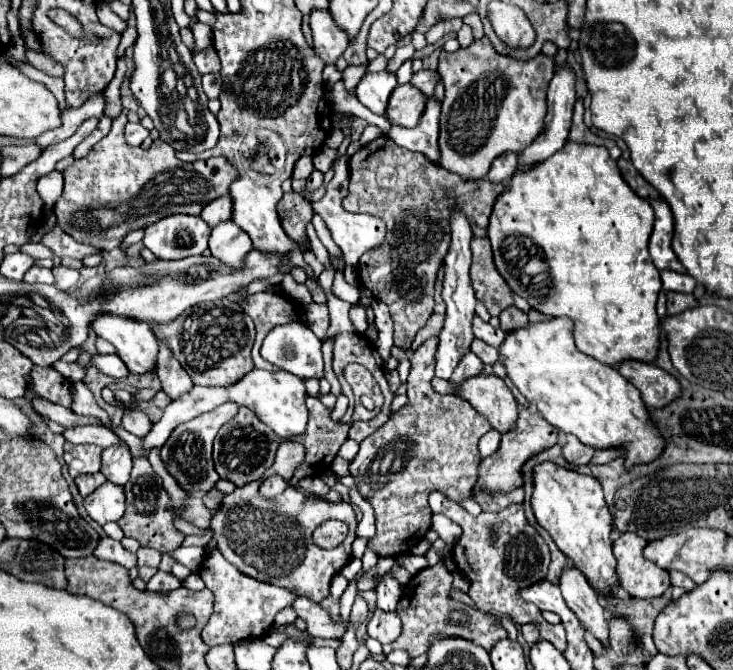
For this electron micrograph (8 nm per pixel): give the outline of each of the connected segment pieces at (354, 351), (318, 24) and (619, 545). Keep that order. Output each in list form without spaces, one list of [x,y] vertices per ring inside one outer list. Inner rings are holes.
[[[336,335],[334,339],[334,373],[336,377],[340,379],[340,385],[342,385],[342,393],[350,399],[350,407],[348,407],[348,413],[342,417],[342,423],[352,423],[352,413],[354,413],[354,397],[352,397],[352,389],[350,385],[344,381],[342,377],[342,369],[348,365],[348,363],[360,363],[364,365],[372,375],[374,379],[378,381],[378,385],[382,387],[382,393],[384,393],[384,407],[382,411],[378,413],[378,419],[372,419],[370,421],[370,433],[374,433],[390,415],[390,401],[394,397],[394,393],[390,391],[388,387],[388,381],[384,377],[384,369],[376,363],[374,355],[372,355],[372,347],[370,347],[370,341],[362,335]]]
[[[312,9],[310,27],[314,35],[314,51],[324,63],[336,63],[336,59],[348,47],[348,33],[336,25],[328,9]]]
[[[620,533],[620,537],[612,543],[612,553],[618,561],[616,575],[620,587],[626,589],[632,597],[650,599],[662,595],[668,585],[668,571],[658,569],[656,563],[642,557],[646,541],[636,533]]]

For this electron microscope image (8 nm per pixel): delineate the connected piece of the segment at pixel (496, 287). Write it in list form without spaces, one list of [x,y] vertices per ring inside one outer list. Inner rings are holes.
[[[480,237],[472,239],[470,277],[476,289],[476,297],[484,301],[490,315],[500,315],[500,311],[512,303],[508,283],[494,267],[488,239],[480,239]]]

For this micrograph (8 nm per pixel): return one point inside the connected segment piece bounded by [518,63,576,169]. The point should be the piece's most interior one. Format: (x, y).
(562, 92)

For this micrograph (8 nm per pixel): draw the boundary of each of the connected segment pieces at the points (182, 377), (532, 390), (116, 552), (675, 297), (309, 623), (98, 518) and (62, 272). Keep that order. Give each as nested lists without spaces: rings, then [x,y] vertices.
[[[160,343],[160,351],[158,351],[158,377],[162,383],[162,391],[170,399],[178,399],[194,387],[190,375],[182,369],[178,359],[164,343]]]
[[[548,317],[508,331],[500,345],[500,361],[506,367],[508,377],[528,403],[536,405],[542,417],[556,429],[572,433],[582,443],[596,449],[626,449],[626,465],[656,459],[662,451],[662,435],[650,423],[646,407],[654,409],[668,405],[680,395],[680,383],[658,365],[634,359],[622,361],[616,367],[628,379],[626,381],[614,367],[580,353],[572,341],[570,329],[572,319]]]
[[[102,537],[100,539],[100,545],[96,547],[94,555],[98,559],[104,559],[104,561],[112,561],[112,563],[118,563],[126,569],[132,569],[136,567],[136,555],[134,553],[128,553],[118,541],[110,539],[110,537]]]
[[[668,291],[666,297],[668,297],[668,315],[676,315],[676,313],[682,313],[684,309],[692,309],[698,305],[694,295],[686,295],[686,293]]]
[[[296,597],[290,605],[300,619],[306,621],[306,631],[312,637],[324,637],[324,639],[340,639],[346,631],[346,627],[330,617],[328,611],[324,611],[318,603],[312,603],[304,597]]]
[[[106,481],[84,499],[84,507],[98,525],[104,525],[108,521],[118,521],[124,515],[124,501],[124,489]]]
[[[58,265],[52,269],[54,271],[54,287],[60,291],[70,291],[76,283],[78,283],[78,271],[76,269],[68,269],[64,265]]]

